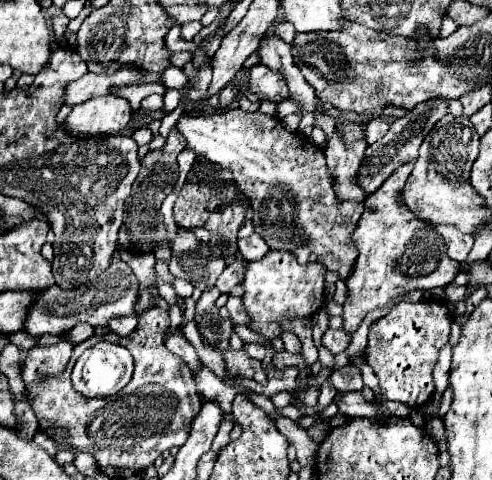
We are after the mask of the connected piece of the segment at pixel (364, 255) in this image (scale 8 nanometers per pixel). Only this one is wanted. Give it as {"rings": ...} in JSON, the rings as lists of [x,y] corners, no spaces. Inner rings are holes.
{"rings":[[[410,161],[410,163],[404,163],[402,167],[398,167],[398,171],[394,171],[384,183],[382,183],[382,187],[378,189],[378,191],[374,191],[372,195],[368,195],[368,199],[366,199],[366,203],[364,203],[364,213],[362,213],[362,217],[360,217],[360,221],[358,221],[358,227],[356,227],[356,231],[354,231],[354,243],[356,243],[356,247],[358,247],[358,259],[356,259],[356,265],[354,265],[354,271],[352,271],[352,275],[346,279],[346,287],[348,287],[348,299],[346,299],[346,303],[344,303],[344,329],[348,331],[348,333],[354,333],[356,329],[358,329],[358,325],[362,323],[362,319],[366,317],[366,313],[368,311],[374,311],[376,307],[384,307],[390,299],[394,299],[394,297],[398,297],[398,295],[402,295],[402,293],[406,293],[406,291],[412,291],[412,289],[432,289],[432,285],[428,285],[428,283],[436,283],[436,287],[446,287],[446,285],[450,285],[452,281],[454,281],[454,277],[460,273],[460,263],[456,263],[454,259],[450,259],[448,257],[448,253],[446,253],[446,243],[444,243],[444,239],[442,239],[442,235],[436,231],[436,225],[434,223],[426,223],[426,219],[422,219],[418,213],[414,213],[414,211],[410,211],[408,207],[406,207],[406,203],[404,203],[404,197],[402,197],[402,191],[404,191],[404,185],[406,185],[406,179],[410,177],[410,173],[412,173],[412,165],[414,165],[414,161]]]}

